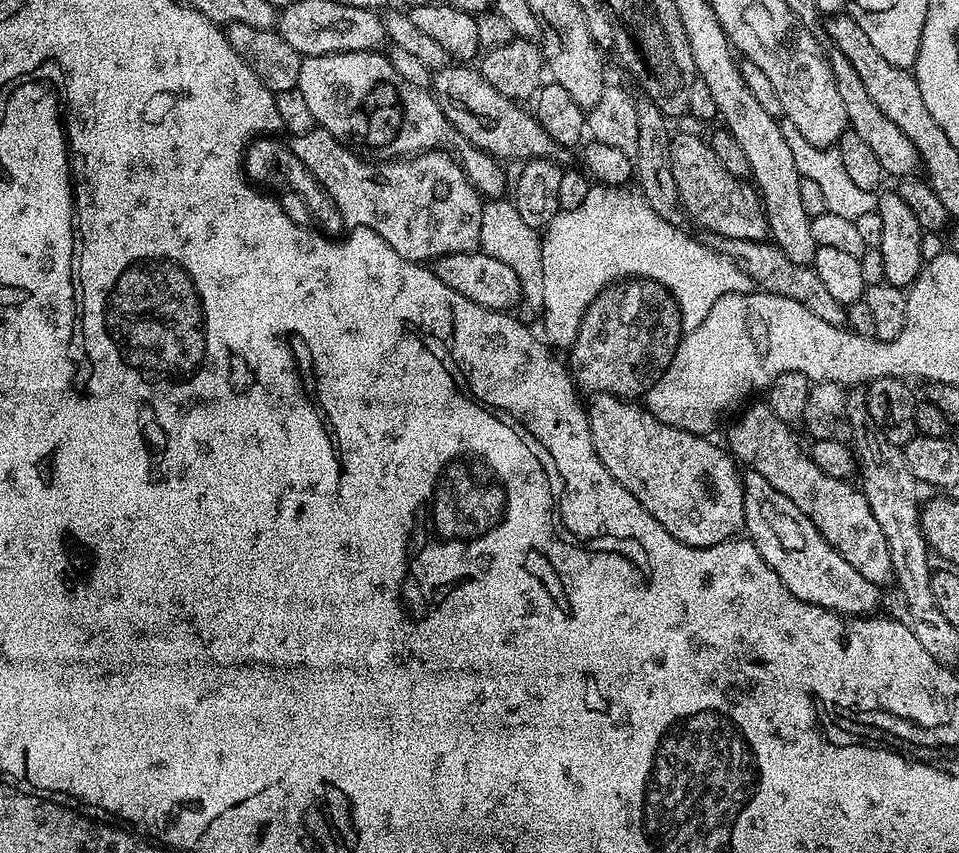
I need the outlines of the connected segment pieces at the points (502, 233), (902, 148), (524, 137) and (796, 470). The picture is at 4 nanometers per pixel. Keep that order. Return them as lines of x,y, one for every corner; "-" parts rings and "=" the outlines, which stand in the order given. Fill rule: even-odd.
492,198
484,204
482,210
482,230
480,231
479,251
486,253
490,258
498,258
498,262
506,262
510,270
520,283
520,295
522,297
522,308
528,312
539,313
544,306
542,298
542,246
540,245
542,236
539,231
530,226
526,226
526,221
522,214
518,214
515,203
508,198
=
833,47
827,53
828,61
834,74
834,86
838,86
838,95
842,98
842,106
846,106
846,118
848,127
854,134
859,134
861,138
868,143
872,152
878,157
878,162
882,170
889,177
899,178
902,176
911,176
921,171
922,165
918,150
914,150
914,142
878,110
878,105
870,94
866,94
866,85
862,83
862,78
858,78
858,73
854,70
853,64
846,59
846,54
842,50
=
464,62
449,63
446,68
437,68
432,72
430,85
432,97
446,114
446,118
476,148
481,148
489,156
495,156
501,162
507,160
555,160
559,161
562,149
546,130
537,122
535,115
517,101
506,98
486,82
479,67
=
767,402
751,404
729,426
727,451
745,469
762,474
762,478
766,478
766,482
770,482
778,494
786,494
786,498
790,498
790,502
794,502
794,506
798,506
798,510
802,510
802,514
806,514
806,518
818,526
822,538
826,538
826,542
830,542
830,546
834,546
834,550
838,550
838,554
842,554
842,558
846,558
846,562
850,562
858,574
877,586
891,581
894,575
890,546
863,491
859,487
851,488
853,485
849,481
830,478
830,474
823,472
812,461
811,455
804,453
803,456
795,434
788,429
791,428
789,421
778,418

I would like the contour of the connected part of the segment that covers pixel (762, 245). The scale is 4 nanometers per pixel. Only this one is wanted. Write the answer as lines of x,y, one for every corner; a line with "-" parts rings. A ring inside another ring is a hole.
709,235
706,243
718,254
730,258
730,262
734,262
734,266
738,266
742,274
752,279
757,289
773,292
782,298
794,298
794,302
802,302
802,306
806,306
810,314
822,318
822,322
830,322
830,326
841,326
845,323
845,305
839,304
829,294
816,271
809,265
790,262
790,258
786,258
786,254
782,254
782,250
776,244
767,239
747,240
746,238
726,238
714,235

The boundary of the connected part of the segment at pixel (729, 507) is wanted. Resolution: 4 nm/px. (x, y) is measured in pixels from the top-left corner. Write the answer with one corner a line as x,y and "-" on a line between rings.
597,392
589,400
592,401
587,401
586,411
588,413
588,425
590,426
590,438
594,442
594,450
602,462
602,466
606,466
606,470
610,470
612,477
615,478
623,488
630,490
630,494
634,494
636,501
640,503
674,539
682,541
683,544
689,544
692,548
705,548
706,546
720,544
723,540
733,539
733,537
743,529
744,486
742,483
742,472
738,467
737,461
733,459
721,445
720,449
718,445
711,444
708,438
705,438
703,435
687,432
686,430
675,428
669,424
663,424
658,418
654,418
648,413
647,407
640,405
639,408
639,406
636,405
639,403
633,402
631,399
611,396
605,392

